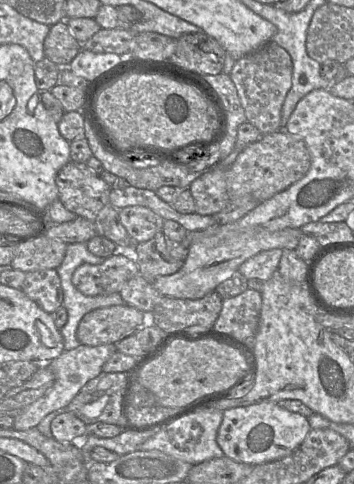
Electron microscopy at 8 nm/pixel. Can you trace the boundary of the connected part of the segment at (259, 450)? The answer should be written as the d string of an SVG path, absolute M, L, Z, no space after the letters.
M260 402L223 411L216 441L226 457L256 466L290 455L301 445L310 430L305 416L282 408L276 402Z

